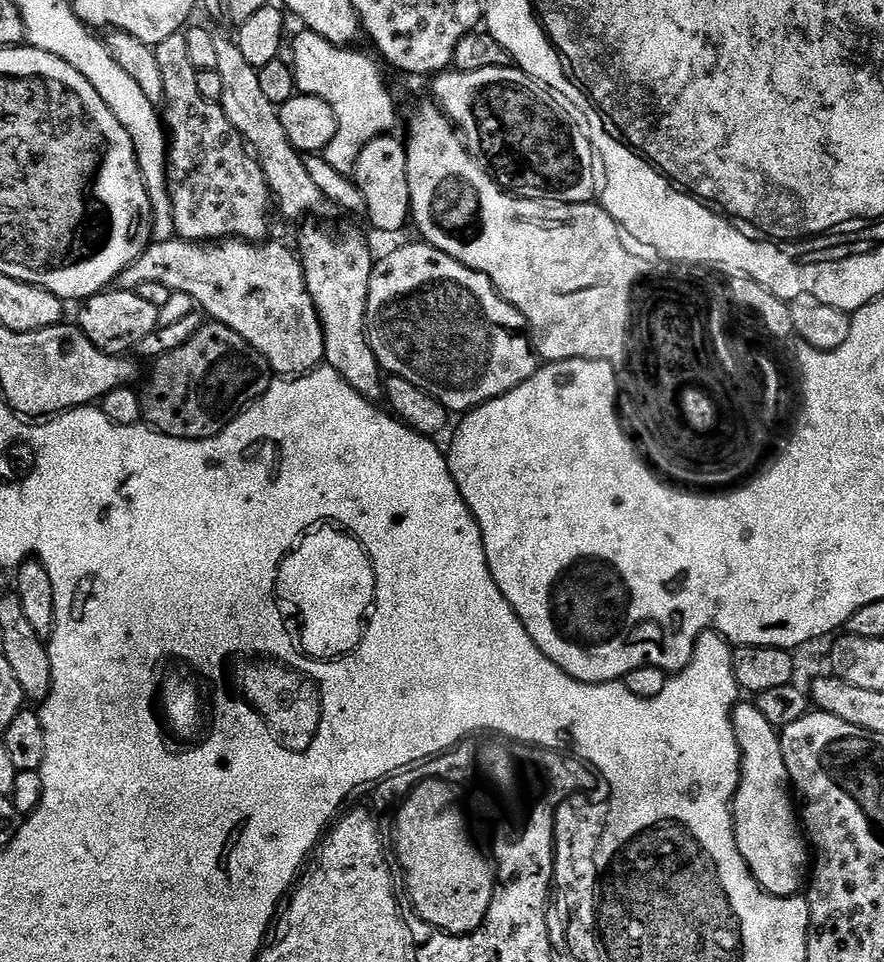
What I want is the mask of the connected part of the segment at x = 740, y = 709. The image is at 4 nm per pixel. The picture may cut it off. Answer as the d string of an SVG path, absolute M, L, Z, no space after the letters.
M737 703L732 710L732 725L740 747L740 785L732 799L734 838L750 874L765 892L794 896L810 872L810 845L802 835L798 808L790 791L780 732L766 722L755 703L744 703Z

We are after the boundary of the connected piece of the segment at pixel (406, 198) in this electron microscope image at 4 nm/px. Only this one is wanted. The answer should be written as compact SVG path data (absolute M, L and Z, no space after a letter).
M389 134L367 142L350 175L365 202L366 220L380 232L400 232L409 227L412 218L408 149L403 139L395 140L394 137Z

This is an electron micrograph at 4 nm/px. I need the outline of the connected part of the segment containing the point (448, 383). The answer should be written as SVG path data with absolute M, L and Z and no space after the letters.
M423 242L404 244L401 248L386 253L381 260L379 257L373 263L370 294L368 295L368 337L370 346L374 350L374 358L378 358L381 369L388 376L406 378L406 382L414 382L414 386L426 390L426 394L430 394L438 402L442 402L442 406L446 406L449 413L452 414L456 414L456 412L467 414L473 408L477 408L479 404L485 404L494 398L506 395L522 382L530 380L538 367L538 357L532 347L526 318L522 318L520 311L514 306L510 306L510 302L503 300L500 291L490 282L490 278L486 278L486 274L462 266L462 262L450 258L450 254L442 254L442 250L438 250L433 244Z

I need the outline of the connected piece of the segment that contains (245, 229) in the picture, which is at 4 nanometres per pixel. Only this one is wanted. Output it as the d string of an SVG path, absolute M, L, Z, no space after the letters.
M175 32L170 38L155 45L155 49L158 67L162 69L162 119L168 137L168 197L172 199L170 217L176 227L175 235L181 240L193 242L267 241L268 215L274 212L274 201L259 160L242 138L242 134L238 134L230 118L226 118L219 103L202 98L196 81L198 70L186 54L184 32Z

